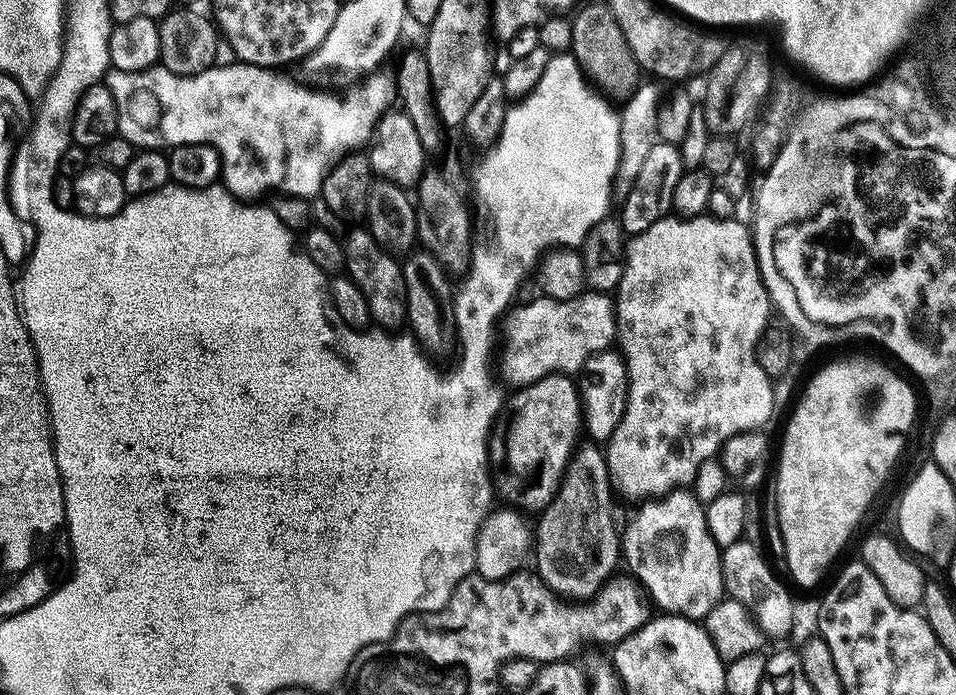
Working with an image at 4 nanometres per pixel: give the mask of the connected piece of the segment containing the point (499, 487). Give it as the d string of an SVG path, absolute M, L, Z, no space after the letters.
M568 374L547 376L546 378L542 378L533 384L525 384L523 386L517 387L513 392L516 393L514 393L513 396L509 398L509 400L507 397L507 399L503 401L500 414L496 417L496 422L493 424L488 438L488 462L489 465L491 465L491 467L494 469L494 492L495 495L499 497L499 499L500 496L502 499L504 499L503 503L505 505L511 506L513 509L519 510L521 513L529 514L528 512L533 512L533 514L539 514L543 512L544 508L554 498L554 494L560 485L560 479L564 476L564 471L568 465L568 460L572 457L572 450L576 447L578 441L581 439L582 413L580 410L580 393L578 391L577 381Z

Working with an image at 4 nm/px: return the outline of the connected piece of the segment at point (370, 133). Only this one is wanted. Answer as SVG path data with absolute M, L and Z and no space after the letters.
M226 64L223 66L213 66L197 76L175 76L170 70L162 66L153 66L141 72L127 72L112 68L106 77L106 83L110 94L114 96L114 106L116 107L116 130L118 135L126 138L137 150L171 150L177 148L179 144L209 144L220 155L220 170L222 173L223 187L227 188L233 196L245 201L256 202L267 192L276 191L276 194L283 194L285 197L305 197L316 198L320 196L320 188L324 184L324 179L330 174L330 170L335 167L345 156L355 153L364 143L373 139L377 131L381 117L389 111L388 103L394 100L394 80L391 75L380 76L369 75L368 80L361 88L356 88L349 94L348 100L339 100L332 92L315 92L312 88L307 88L304 84L299 84L296 80L291 80L288 76L283 76L283 71L270 68L259 68L253 64Z

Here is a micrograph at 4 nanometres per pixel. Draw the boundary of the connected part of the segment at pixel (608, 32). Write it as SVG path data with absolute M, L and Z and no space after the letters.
M607 3L588 4L584 9L582 8L575 13L576 21L571 21L570 24L572 30L571 55L575 56L581 73L609 101L623 102L636 91L638 81L641 79L639 76L642 76L642 69L637 64L618 22L614 22L614 16L610 14Z

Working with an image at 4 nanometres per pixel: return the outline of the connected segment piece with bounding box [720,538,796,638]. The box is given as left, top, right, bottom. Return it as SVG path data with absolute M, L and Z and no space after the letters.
M745 538L734 542L729 548L723 549L720 561L724 571L724 587L727 595L733 600L742 602L748 608L756 625L764 631L765 637L784 636L792 628L796 620L796 608L792 605L792 596L784 589L784 584L772 573L764 556Z

